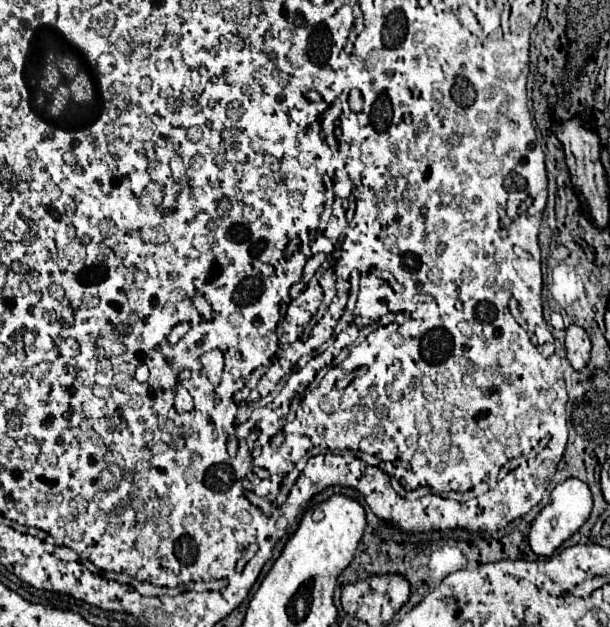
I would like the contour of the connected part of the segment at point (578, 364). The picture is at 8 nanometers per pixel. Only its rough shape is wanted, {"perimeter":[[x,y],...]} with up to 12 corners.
{"perimeter":[[582,327],[566,329],[568,361],[580,371],[590,361],[590,337]]}

